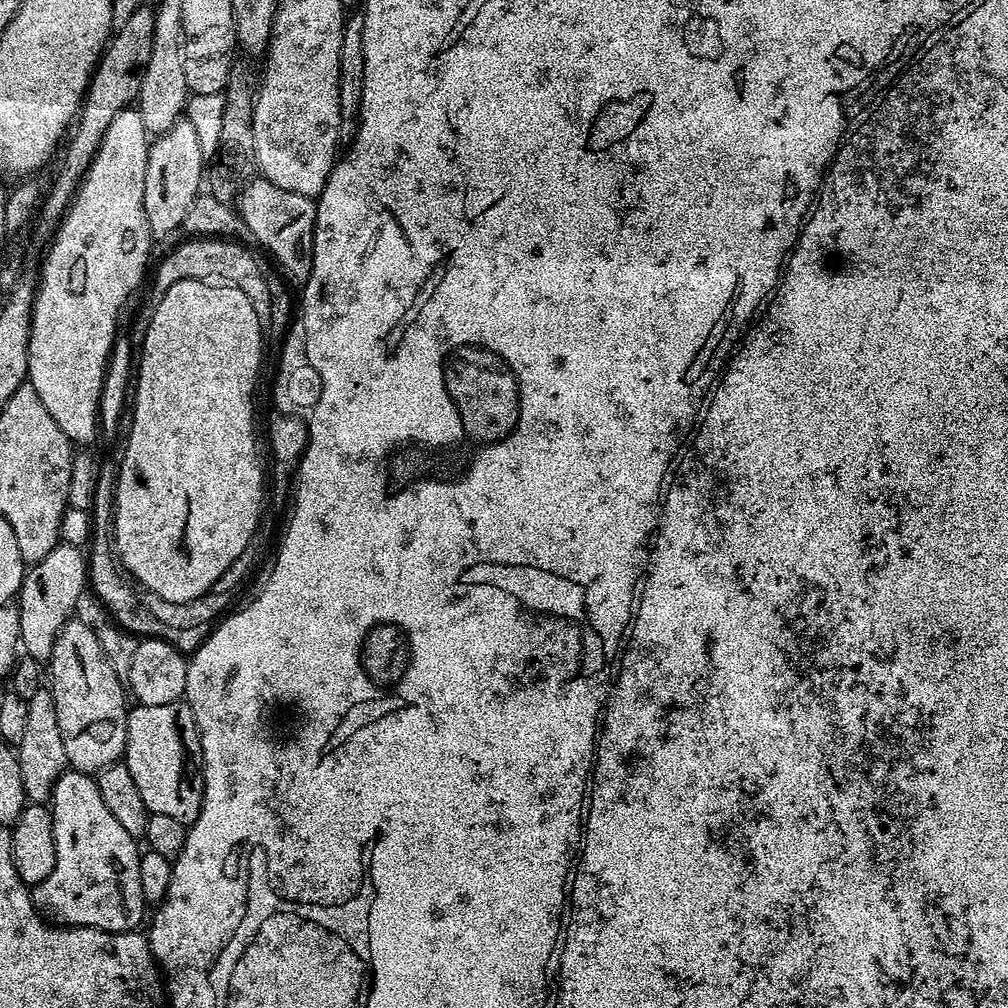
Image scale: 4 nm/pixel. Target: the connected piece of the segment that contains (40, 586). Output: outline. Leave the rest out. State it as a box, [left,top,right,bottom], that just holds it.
[18,544,89,662]

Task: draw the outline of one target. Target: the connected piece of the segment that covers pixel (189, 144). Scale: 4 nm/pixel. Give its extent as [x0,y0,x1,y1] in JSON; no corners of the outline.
[144,118,206,237]

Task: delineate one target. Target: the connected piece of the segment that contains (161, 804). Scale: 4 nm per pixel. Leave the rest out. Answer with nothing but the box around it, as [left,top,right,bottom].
[122,700,204,826]

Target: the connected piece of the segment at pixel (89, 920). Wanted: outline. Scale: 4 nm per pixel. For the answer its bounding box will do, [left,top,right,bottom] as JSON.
[31,770,146,932]

